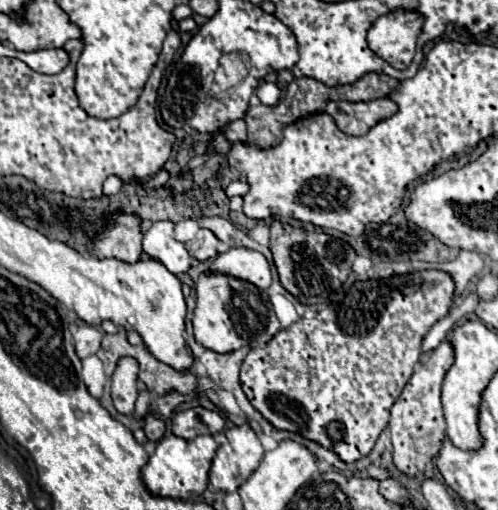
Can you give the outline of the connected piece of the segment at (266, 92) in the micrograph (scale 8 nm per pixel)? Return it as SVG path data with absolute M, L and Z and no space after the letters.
M266 82L262 84L258 90L256 90L258 98L262 104L266 106L274 106L278 100L280 100L280 88L274 84L274 82Z

